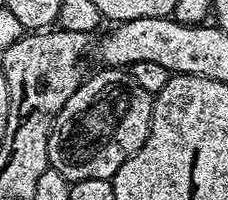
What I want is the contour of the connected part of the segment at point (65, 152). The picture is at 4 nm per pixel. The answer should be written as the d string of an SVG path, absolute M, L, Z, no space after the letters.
M104 68L97 76L91 76L81 83L78 90L74 90L74 94L70 94L66 106L62 106L52 124L52 132L48 135L48 163L70 182L86 178L111 180L122 162L130 159L146 142L152 121L153 93L142 90L142 86L134 83L127 71Z

